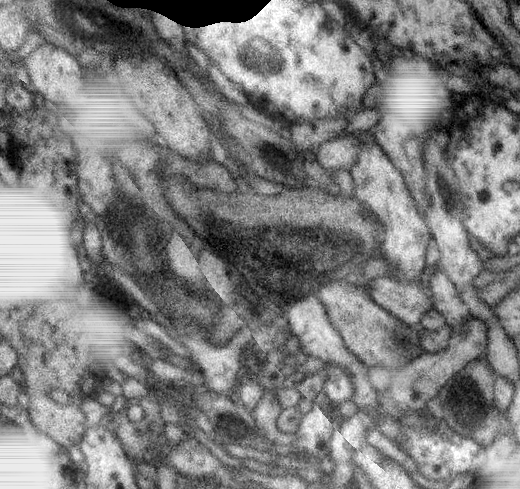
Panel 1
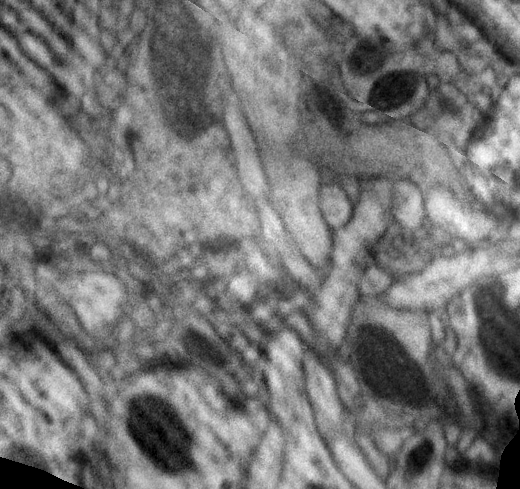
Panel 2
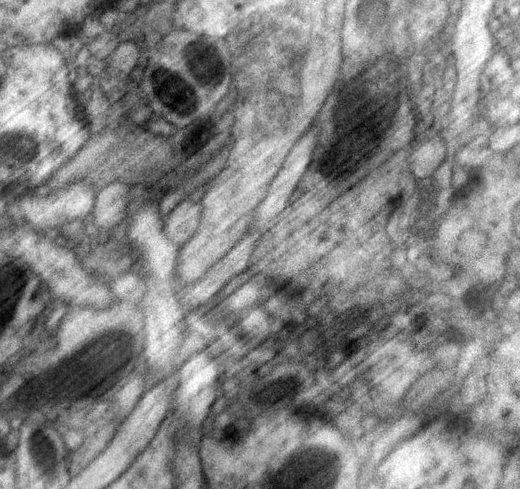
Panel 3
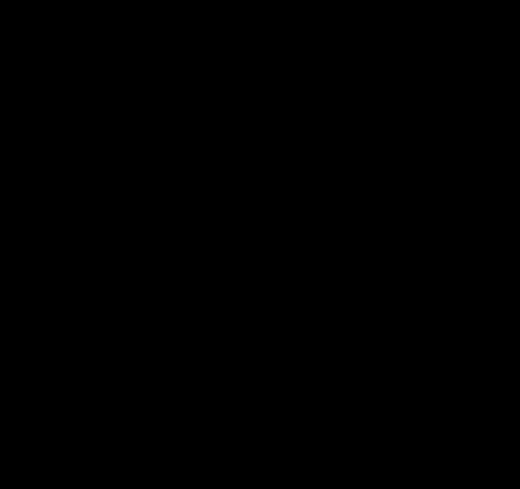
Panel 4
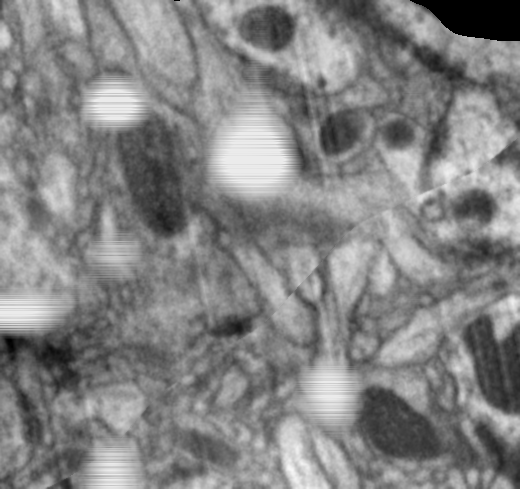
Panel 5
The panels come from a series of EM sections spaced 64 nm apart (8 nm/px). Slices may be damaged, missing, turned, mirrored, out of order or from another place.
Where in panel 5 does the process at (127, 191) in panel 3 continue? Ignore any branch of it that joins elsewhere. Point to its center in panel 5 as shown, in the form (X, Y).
(383, 276)

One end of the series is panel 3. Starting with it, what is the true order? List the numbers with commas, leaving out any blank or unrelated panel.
3, 2, 5, 1

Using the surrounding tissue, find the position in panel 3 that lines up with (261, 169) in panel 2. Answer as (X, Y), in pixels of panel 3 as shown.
(261, 203)

